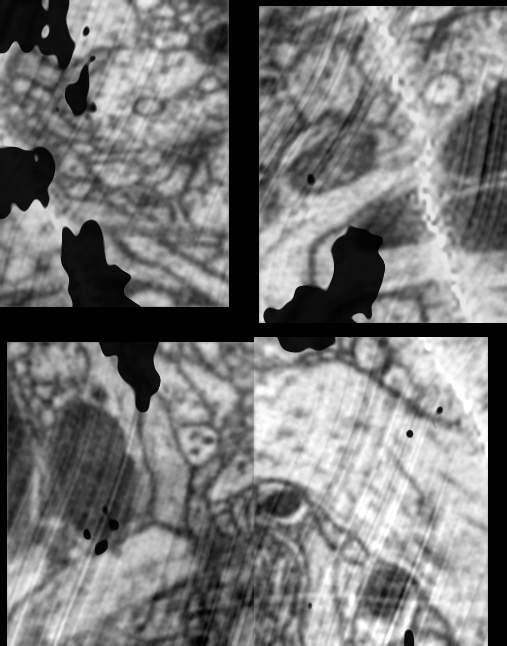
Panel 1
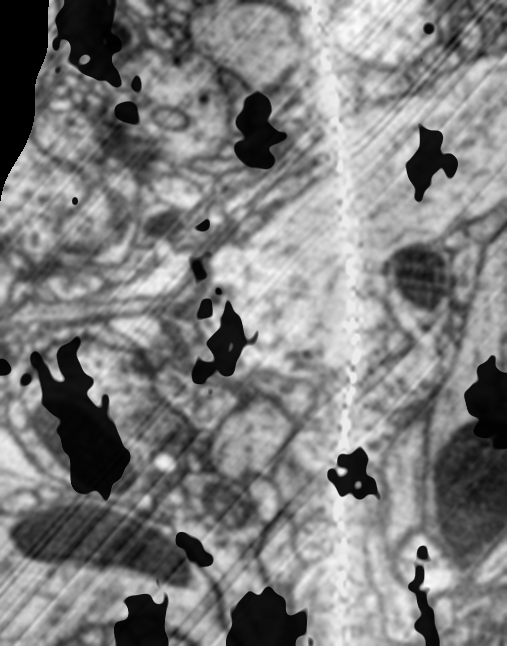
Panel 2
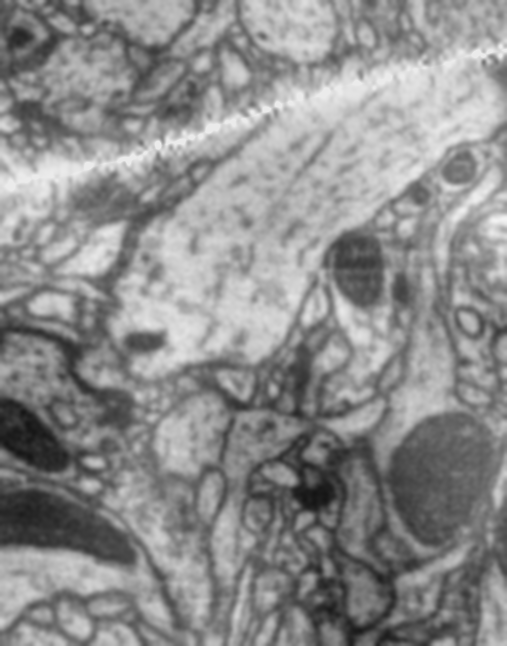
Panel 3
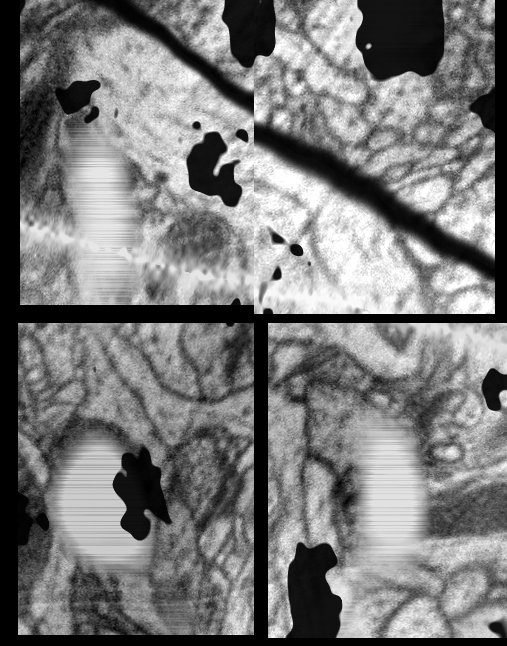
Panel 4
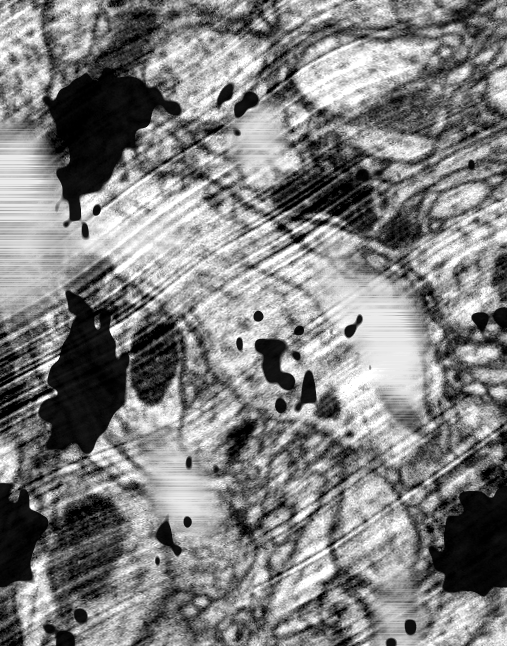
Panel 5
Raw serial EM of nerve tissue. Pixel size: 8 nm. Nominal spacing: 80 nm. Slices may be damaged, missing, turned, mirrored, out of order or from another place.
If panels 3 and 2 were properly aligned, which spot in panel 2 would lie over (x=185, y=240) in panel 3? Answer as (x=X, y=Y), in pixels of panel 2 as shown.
(x=250, y=270)

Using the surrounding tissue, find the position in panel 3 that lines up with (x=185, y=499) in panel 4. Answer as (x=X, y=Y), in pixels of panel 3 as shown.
(x=349, y=497)

